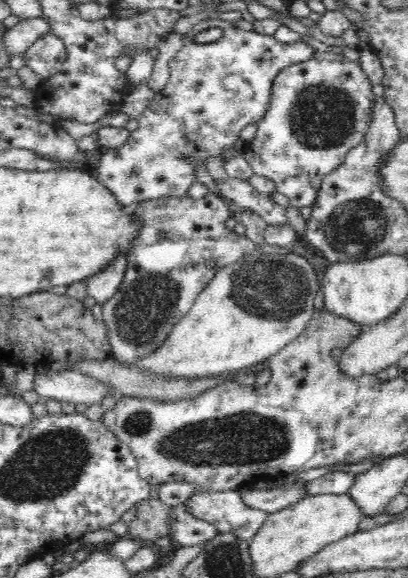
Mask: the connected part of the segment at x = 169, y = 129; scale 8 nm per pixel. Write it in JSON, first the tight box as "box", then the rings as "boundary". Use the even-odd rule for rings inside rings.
{"box":[92,19,314,210],"boundary":[[[203,19],[181,35],[181,40],[181,49],[168,63],[170,79],[138,118],[138,128],[130,134],[123,146],[103,150],[97,167],[92,170],[96,179],[113,193],[123,210],[135,203],[186,195],[196,181],[193,160],[206,164],[206,155],[220,155],[223,147],[239,145],[241,128],[263,118],[271,100],[271,86],[278,72],[291,64],[309,60],[314,52],[310,45],[301,40],[281,43],[274,36],[259,34],[254,30],[245,31],[235,27],[231,21],[221,19]],[[207,28],[222,28],[223,35],[210,44],[194,43],[193,36]]]}

